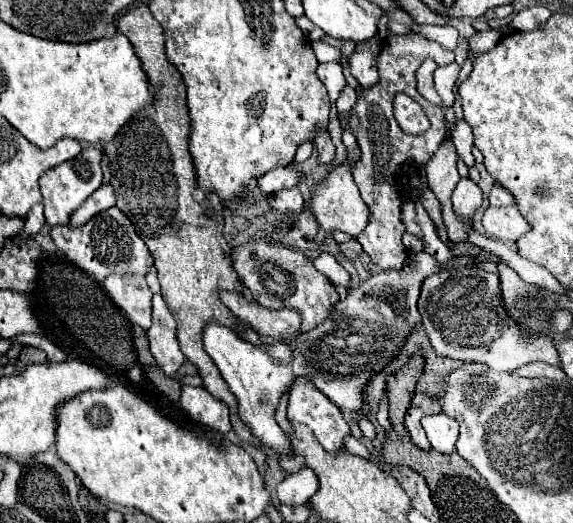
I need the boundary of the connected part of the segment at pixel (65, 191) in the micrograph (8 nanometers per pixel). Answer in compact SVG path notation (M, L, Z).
M89 146L89 148L81 150L75 158L71 158L65 164L45 172L39 178L43 204L45 204L45 220L49 226L69 224L71 214L103 184L103 172L101 172L99 162L101 162L101 150L95 146Z

